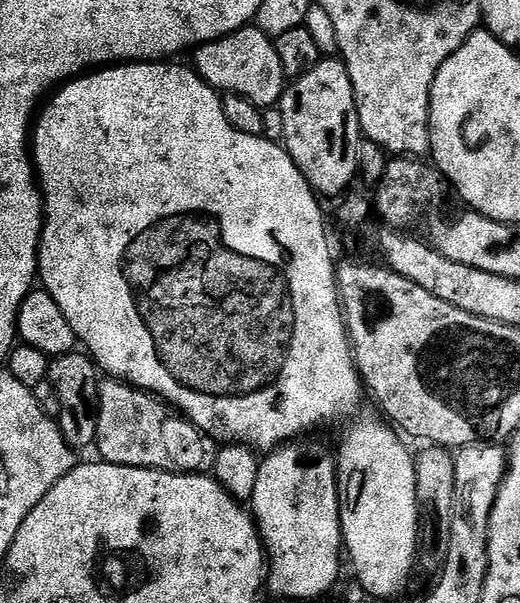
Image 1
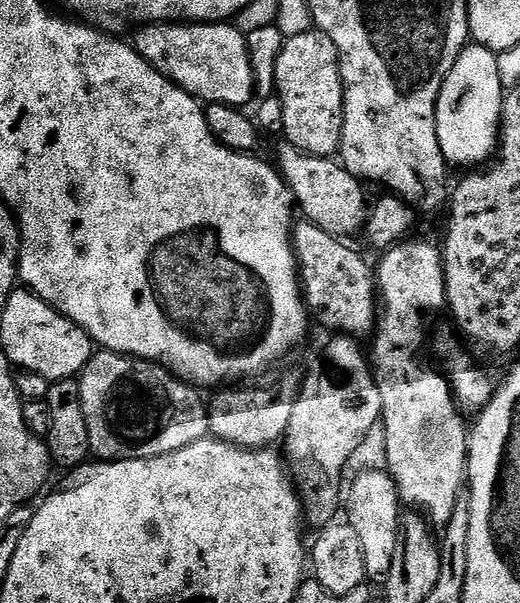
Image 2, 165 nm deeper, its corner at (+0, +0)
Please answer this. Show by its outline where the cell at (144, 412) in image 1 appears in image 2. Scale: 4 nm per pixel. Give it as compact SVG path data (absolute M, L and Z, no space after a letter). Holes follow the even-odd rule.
M100 350L93 355L92 361L84 367L78 379L80 381L80 397L82 398L82 414L86 418L86 430L90 434L91 455L97 461L111 462L113 460L149 460L150 458L158 458L166 454L174 454L178 450L205 439L209 435L208 404L206 400L199 396L201 393L193 385L181 380L179 376L173 376L167 368L161 368L158 364L146 360L137 360L131 356L122 356L118 352Z

